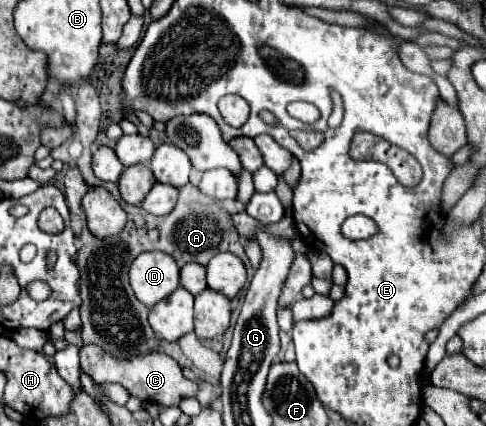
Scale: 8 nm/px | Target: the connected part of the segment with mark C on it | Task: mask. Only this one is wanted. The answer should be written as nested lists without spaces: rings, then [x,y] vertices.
[[[83,344],[81,346],[81,368],[91,380],[121,384],[131,396],[137,396],[143,402],[157,402],[161,406],[177,406],[183,398],[197,394],[197,382],[187,380],[181,374],[179,364],[161,352],[137,354],[137,358],[121,360],[121,358],[113,358],[109,352],[101,350],[101,346],[97,344]]]

